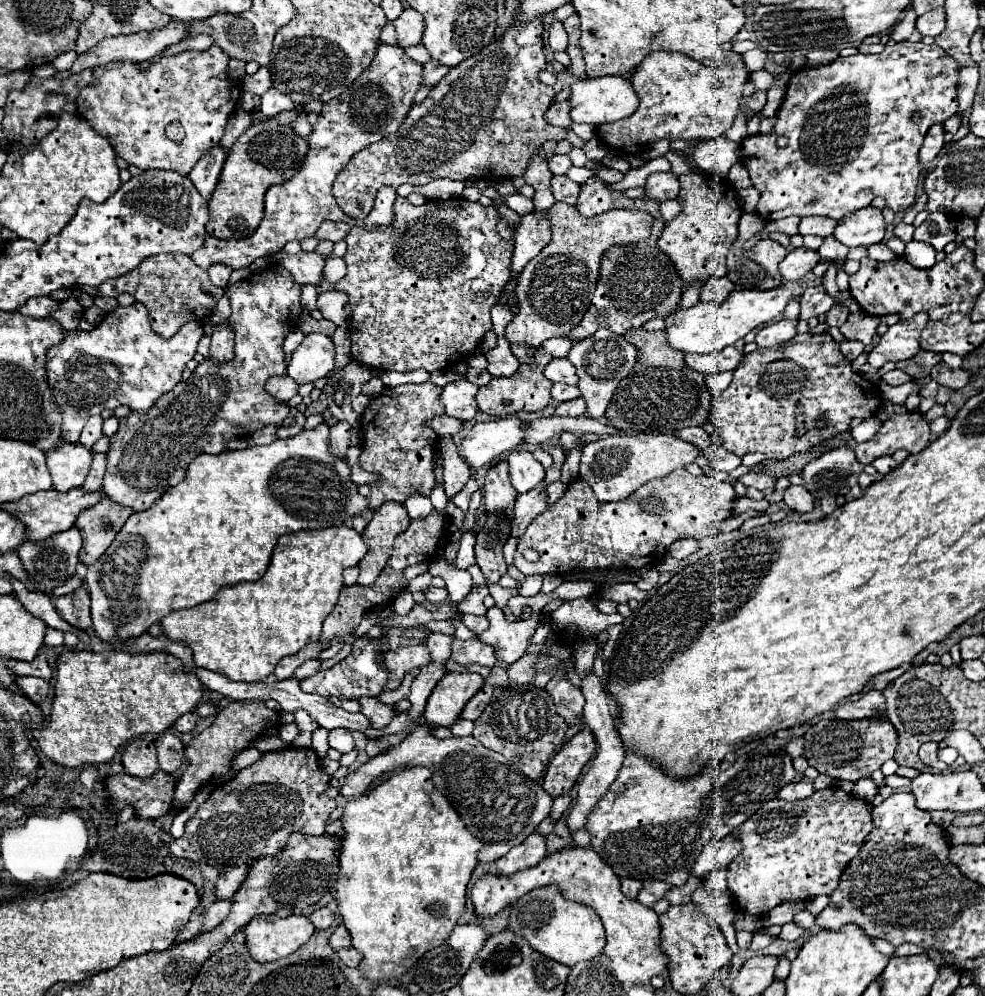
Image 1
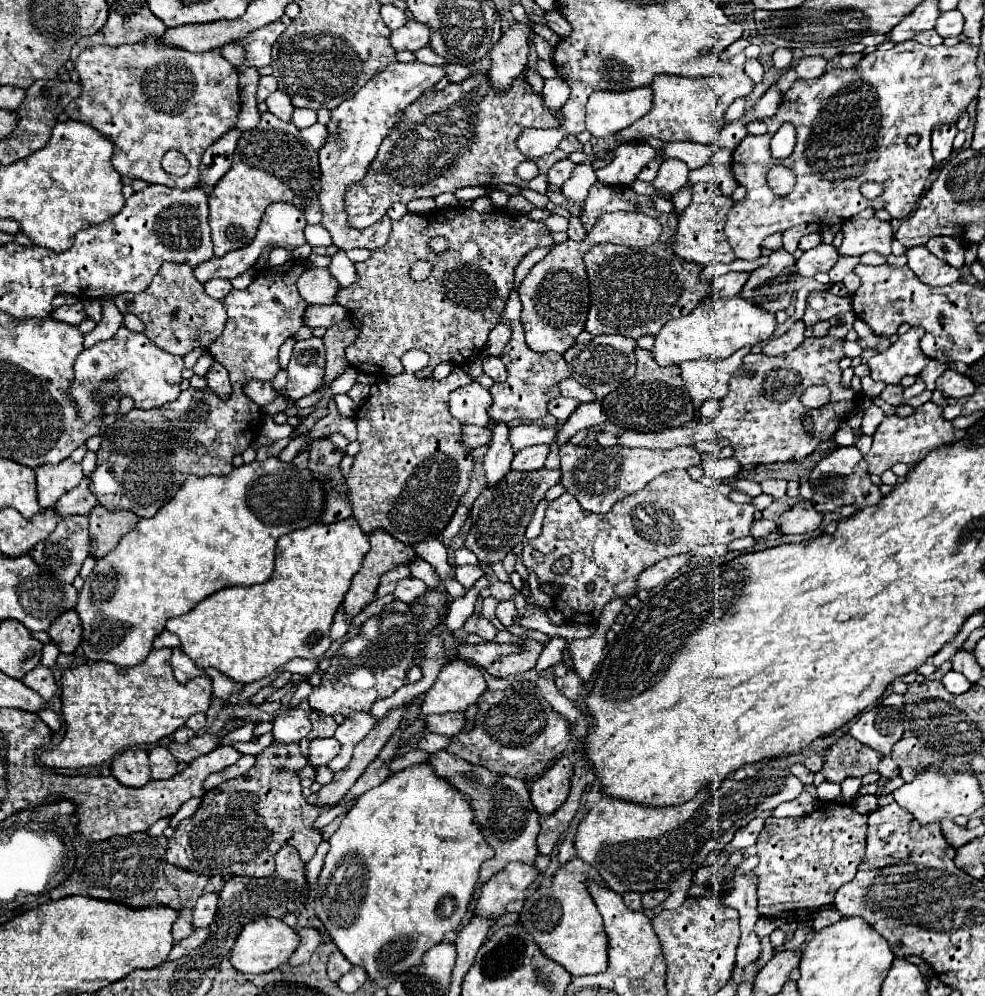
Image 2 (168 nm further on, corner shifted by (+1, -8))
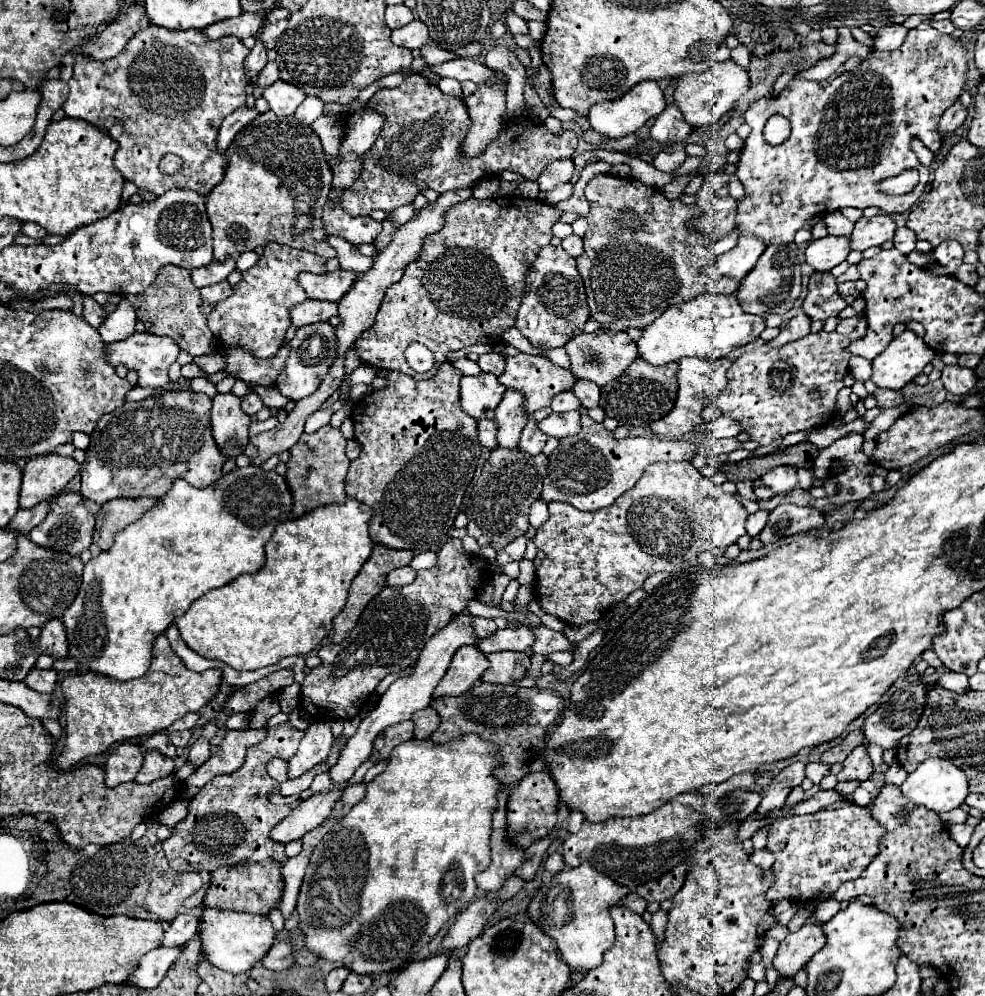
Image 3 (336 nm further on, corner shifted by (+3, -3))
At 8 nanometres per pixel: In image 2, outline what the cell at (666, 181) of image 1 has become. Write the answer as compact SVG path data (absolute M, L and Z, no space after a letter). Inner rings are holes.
M666 159L660 169L658 169L658 177L654 179L654 187L658 191L664 191L664 193L670 193L674 195L680 187L684 187L688 183L688 165L682 163L682 161L676 161L676 159Z

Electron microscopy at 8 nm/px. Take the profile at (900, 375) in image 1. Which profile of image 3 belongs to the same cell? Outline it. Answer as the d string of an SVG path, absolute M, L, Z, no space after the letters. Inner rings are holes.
M878 388L878 392L874 396L878 400L878 406L882 406L882 408L900 406L904 402L904 396L902 396L900 390L884 390L884 388Z

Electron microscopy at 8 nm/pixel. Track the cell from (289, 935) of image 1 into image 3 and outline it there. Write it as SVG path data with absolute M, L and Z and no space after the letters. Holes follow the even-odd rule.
M204 908L200 918L200 936L202 948L206 952L206 960L220 970L240 974L248 972L256 962L268 954L272 944L276 942L276 930L268 916L246 914L246 912L218 912L214 908Z

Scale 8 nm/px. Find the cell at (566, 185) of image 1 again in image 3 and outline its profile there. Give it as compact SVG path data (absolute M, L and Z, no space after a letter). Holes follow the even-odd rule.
M568 236L562 240L562 248L568 250L568 254L572 254L574 258L582 254L582 236Z

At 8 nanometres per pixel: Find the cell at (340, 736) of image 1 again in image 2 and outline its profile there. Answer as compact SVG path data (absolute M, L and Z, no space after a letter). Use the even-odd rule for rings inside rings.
M330 737L330 739L312 739L308 747L308 763L318 769L320 765L330 763L340 751L340 743Z

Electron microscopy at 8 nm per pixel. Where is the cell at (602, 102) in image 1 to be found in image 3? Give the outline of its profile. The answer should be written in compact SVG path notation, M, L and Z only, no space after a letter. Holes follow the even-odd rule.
M646 80L646 82L636 84L628 94L624 94L618 100L600 102L600 104L592 106L588 112L588 122L590 122L592 130L596 130L604 136L610 136L610 138L620 138L620 136L634 134L638 128L642 128L646 124L648 118L658 116L664 108L666 108L666 102L664 102L664 92L662 92L660 84L654 80Z

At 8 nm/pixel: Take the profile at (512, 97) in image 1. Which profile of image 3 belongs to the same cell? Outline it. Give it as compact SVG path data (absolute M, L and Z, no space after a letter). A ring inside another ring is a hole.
M422 74L408 76L398 88L382 88L372 98L370 104L386 116L386 124L364 156L364 168L360 178L342 194L342 206L350 216L370 216L374 210L396 210L398 206L410 204L412 194L418 194L418 182L424 182L428 188L444 194L448 190L474 186L484 178L494 178L504 170L512 170L522 174L526 180L538 180L544 166L556 158L574 156L578 146L578 136L572 130L562 130L560 134L550 132L544 124L534 122L532 118L522 118L520 122L506 122L506 128L488 144L484 154L476 158L468 158L468 162L460 162L460 142L464 142L464 134L468 134L468 108L464 106L464 98L444 94L436 84L432 84Z

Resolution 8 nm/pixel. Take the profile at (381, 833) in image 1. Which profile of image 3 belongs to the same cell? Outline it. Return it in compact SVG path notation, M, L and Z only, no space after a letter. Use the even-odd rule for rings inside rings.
M468 734L458 742L450 744L434 744L432 740L408 740L396 746L390 754L390 762L382 774L378 774L366 788L366 796L346 814L342 816L336 826L322 838L316 846L310 866L306 870L300 896L298 896L298 914L300 914L300 928L306 936L306 946L320 958L328 958L332 962L340 962L348 966L352 972L358 974L380 974L398 970L408 964L438 932L444 924L448 924L460 910L464 910L476 892L474 874L486 870L490 864L490 832L492 832L492 810L496 808L496 788L500 782L492 776L492 766L496 766L500 758L496 756L496 746L478 738L476 734Z

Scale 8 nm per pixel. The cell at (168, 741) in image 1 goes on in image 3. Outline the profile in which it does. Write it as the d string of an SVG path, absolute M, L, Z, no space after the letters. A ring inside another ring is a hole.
M148 750L144 752L144 764L136 776L136 782L140 784L150 784L152 780L164 778L174 772L174 760L160 754L158 750Z

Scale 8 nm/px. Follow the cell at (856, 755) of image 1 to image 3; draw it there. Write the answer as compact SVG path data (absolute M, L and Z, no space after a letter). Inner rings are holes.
M860 744L842 762L842 770L838 774L838 780L840 782L844 782L844 780L864 782L870 778L872 772L874 772L874 768L872 768L872 762L868 758L868 744Z

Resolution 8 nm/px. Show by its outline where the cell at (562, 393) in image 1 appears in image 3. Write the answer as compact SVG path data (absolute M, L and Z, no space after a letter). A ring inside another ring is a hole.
M568 390L568 392L560 392L556 398L552 398L550 408L554 412L570 412L570 410L580 410L580 400Z

